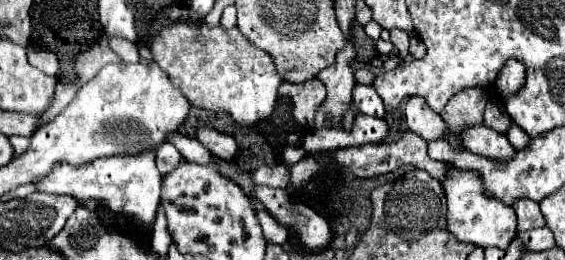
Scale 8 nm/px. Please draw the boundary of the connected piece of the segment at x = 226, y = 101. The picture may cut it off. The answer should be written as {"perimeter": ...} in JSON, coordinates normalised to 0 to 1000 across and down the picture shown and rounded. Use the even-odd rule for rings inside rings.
{"perimeter":[[[310,81],[299,88],[281,119],[281,135],[267,165],[267,204],[278,250],[299,281],[299,296],[310,312],[310,335],[324,350],[324,365],[335,381],[342,412],[363,419],[363,427],[398,427],[405,435],[423,481],[448,481],[455,465],[473,458],[490,396],[490,335],[497,327],[497,296],[490,281],[490,258],[480,227],[480,212],[458,181],[451,181],[430,127],[423,127],[419,104],[395,112],[391,96],[363,96],[359,81]]]}

